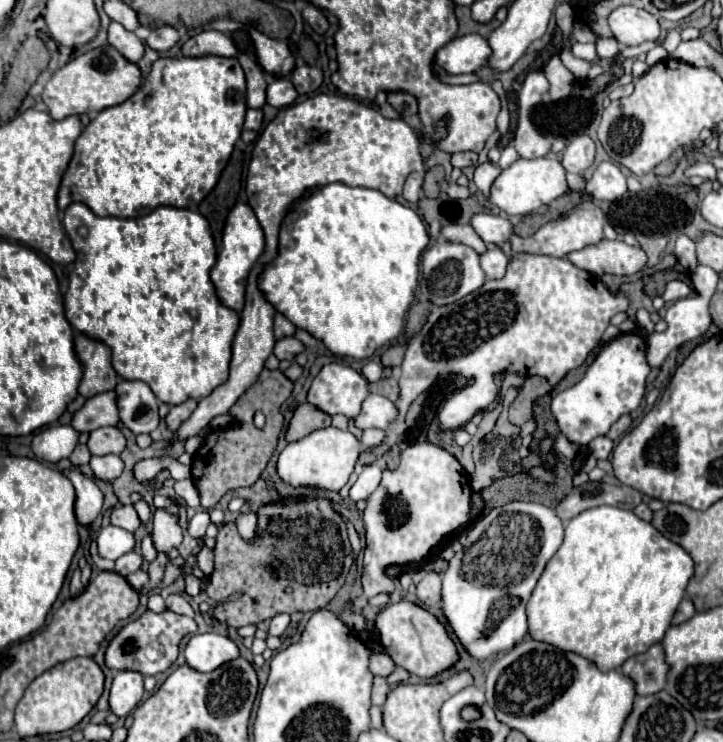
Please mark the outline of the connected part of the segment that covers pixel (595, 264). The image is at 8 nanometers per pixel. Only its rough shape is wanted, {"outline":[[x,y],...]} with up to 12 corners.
{"outline":[[600,240],[566,256],[602,276],[630,276],[646,254],[620,240]]}

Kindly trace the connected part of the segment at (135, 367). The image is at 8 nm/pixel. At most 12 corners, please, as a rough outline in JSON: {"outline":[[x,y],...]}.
{"outline":[[202,214],[62,224],[76,330],[156,398],[226,382]]}

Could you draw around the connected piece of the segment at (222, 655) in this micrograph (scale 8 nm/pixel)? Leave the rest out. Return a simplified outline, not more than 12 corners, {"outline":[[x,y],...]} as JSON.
{"outline":[[194,634],[184,656],[194,670],[212,672],[236,660],[228,636]]}

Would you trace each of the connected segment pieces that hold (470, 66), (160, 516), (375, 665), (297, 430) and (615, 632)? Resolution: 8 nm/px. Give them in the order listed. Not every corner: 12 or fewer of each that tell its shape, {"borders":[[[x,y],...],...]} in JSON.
{"borders":[[[466,34],[442,46],[436,64],[450,74],[484,68],[488,40]],[[156,508],[152,540],[158,552],[182,542],[176,514]],[[372,652],[368,670],[378,676],[388,676],[396,668],[384,652]],[[300,404],[288,424],[286,440],[296,442],[328,428],[330,416]],[[632,510],[566,524],[534,640],[602,672],[664,638],[694,562]]]}

